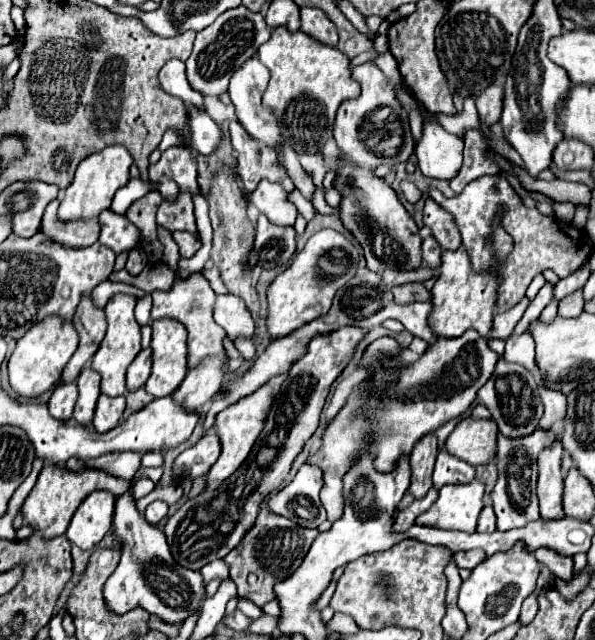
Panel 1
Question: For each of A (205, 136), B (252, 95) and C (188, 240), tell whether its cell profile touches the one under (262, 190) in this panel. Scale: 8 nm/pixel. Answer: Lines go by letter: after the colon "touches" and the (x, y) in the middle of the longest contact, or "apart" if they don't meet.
A: apart
B: apart
C: apart

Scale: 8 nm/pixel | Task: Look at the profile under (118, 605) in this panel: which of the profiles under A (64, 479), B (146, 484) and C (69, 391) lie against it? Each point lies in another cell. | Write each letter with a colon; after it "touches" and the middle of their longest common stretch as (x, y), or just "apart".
A: touches (123, 491)
B: touches (133, 494)
C: apart

